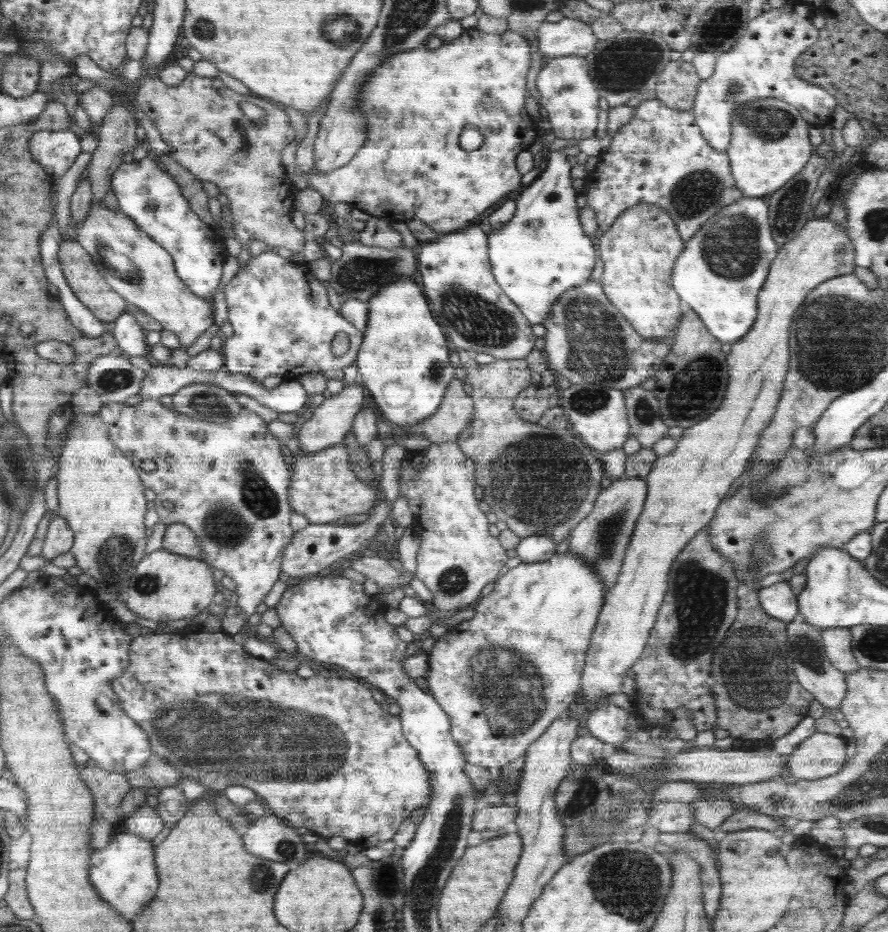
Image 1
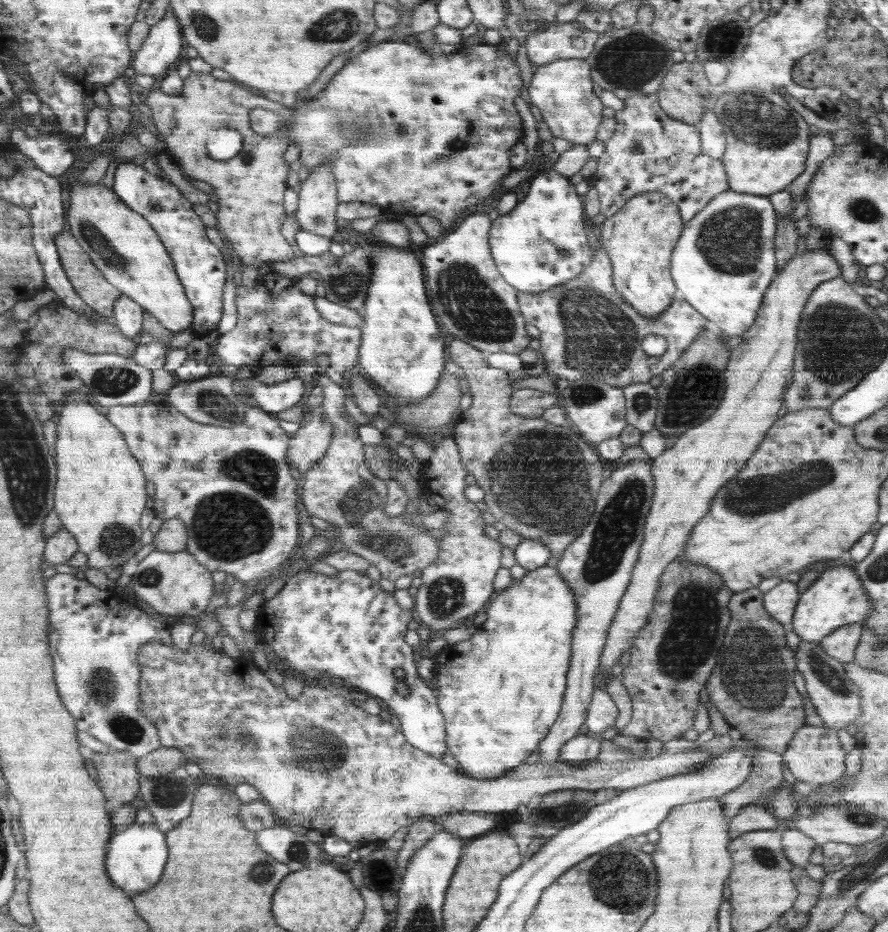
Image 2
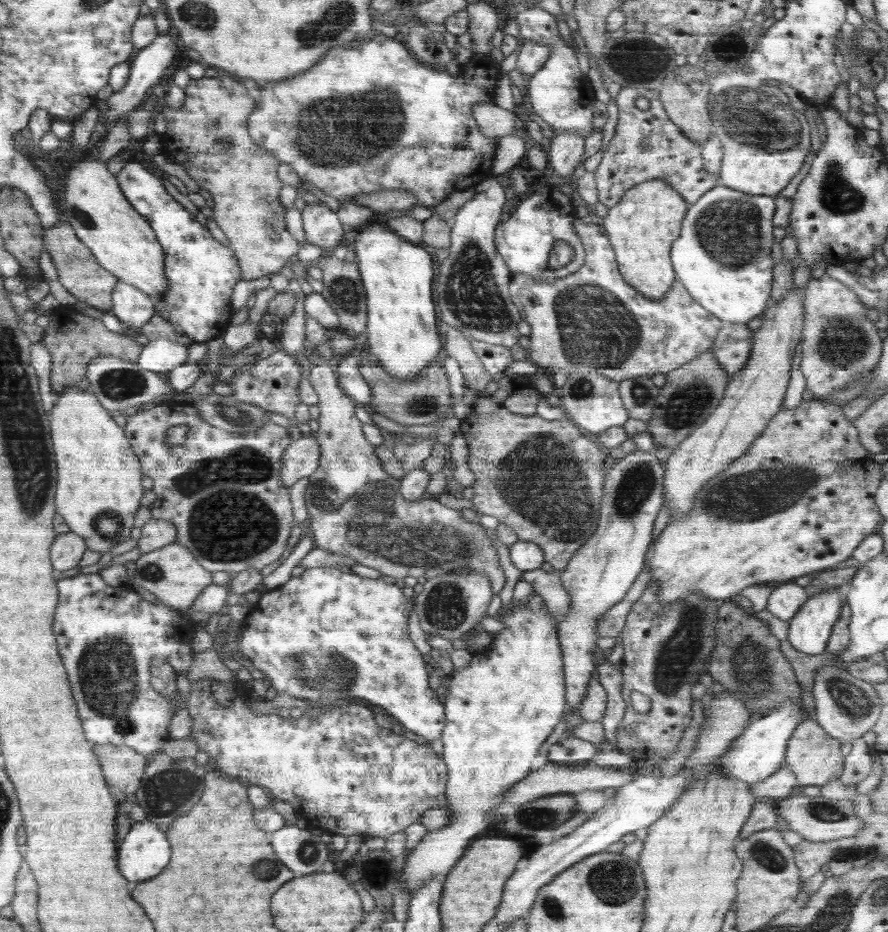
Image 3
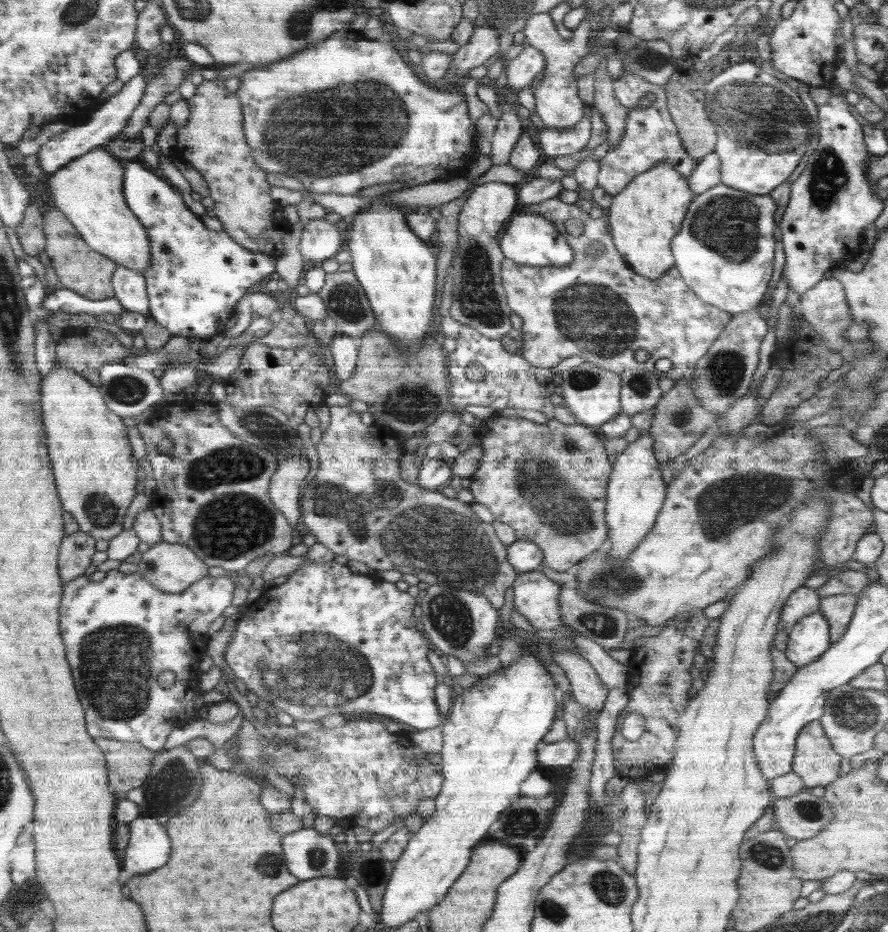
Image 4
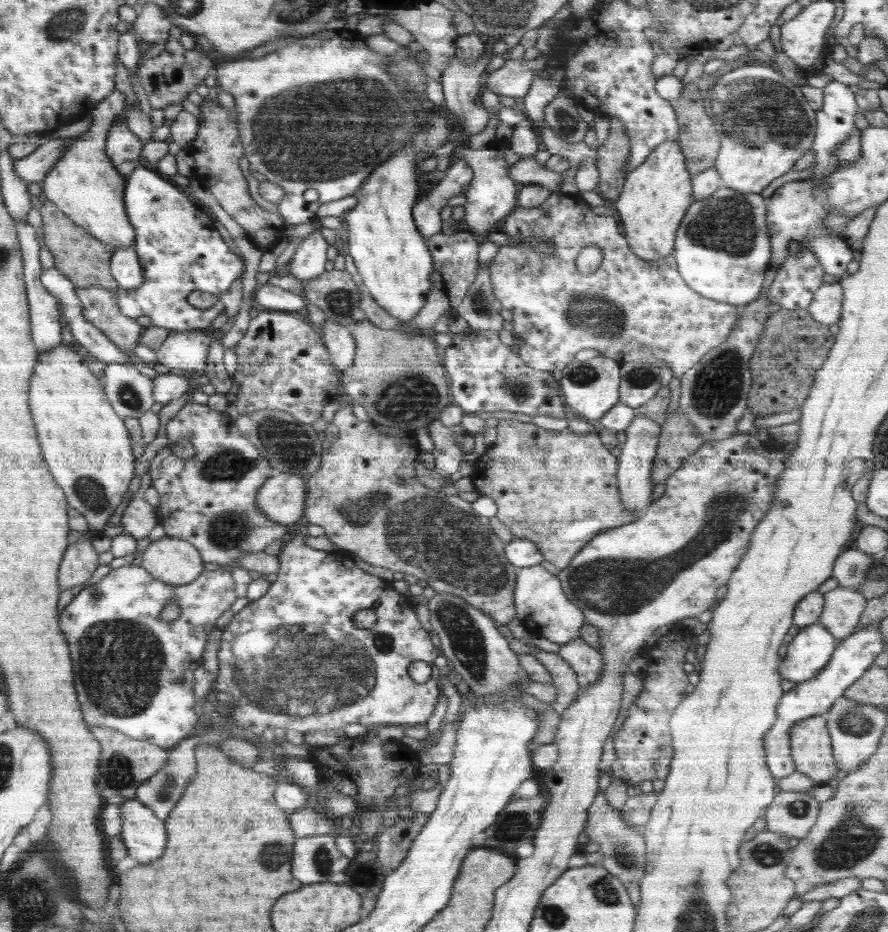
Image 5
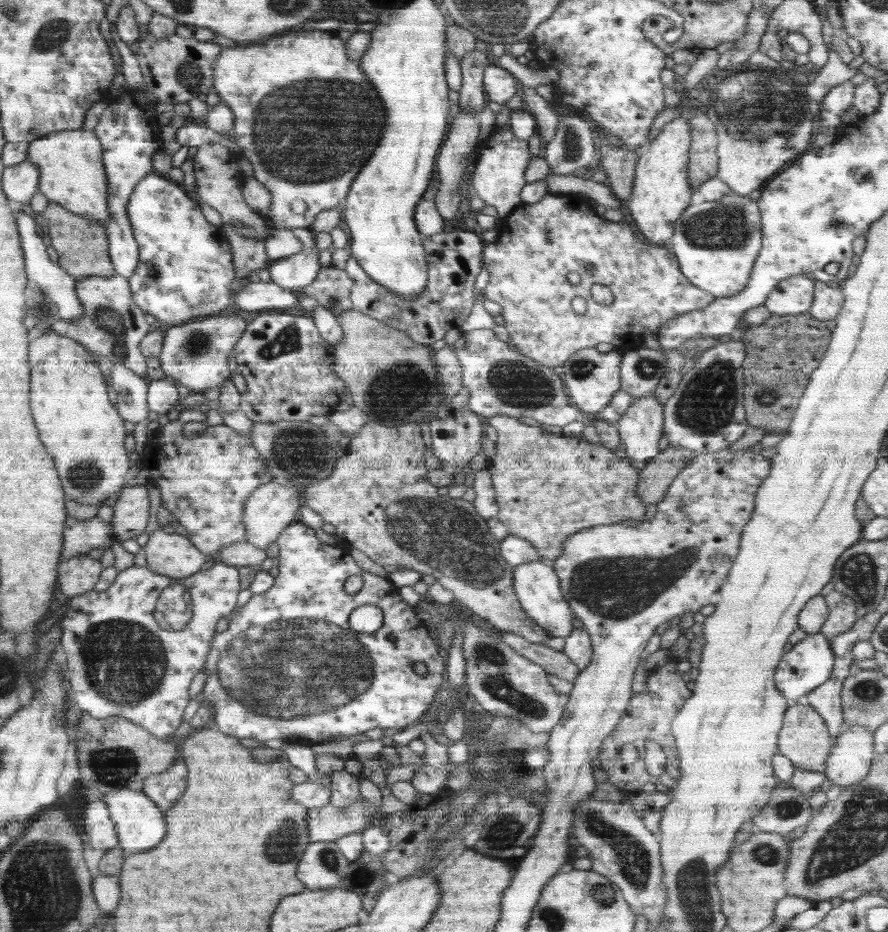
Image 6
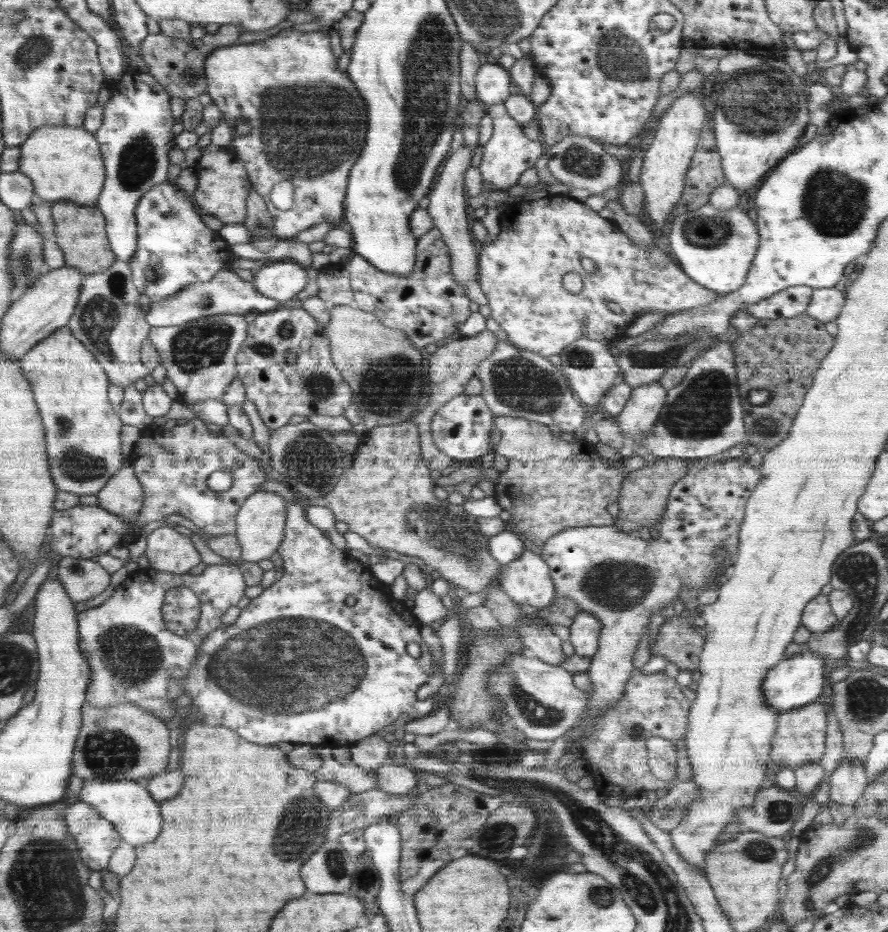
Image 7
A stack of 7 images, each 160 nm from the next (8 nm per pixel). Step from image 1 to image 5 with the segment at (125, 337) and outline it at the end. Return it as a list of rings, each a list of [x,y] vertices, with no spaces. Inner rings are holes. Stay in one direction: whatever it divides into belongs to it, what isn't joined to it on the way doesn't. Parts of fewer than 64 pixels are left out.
[[[118,247],[112,256],[112,273],[118,290],[138,289],[145,280],[144,268],[134,247]]]

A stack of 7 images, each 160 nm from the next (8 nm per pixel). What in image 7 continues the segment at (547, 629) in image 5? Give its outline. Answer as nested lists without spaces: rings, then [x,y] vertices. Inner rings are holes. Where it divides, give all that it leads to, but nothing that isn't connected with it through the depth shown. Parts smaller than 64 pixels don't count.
[[[526,549],[518,560],[502,566],[502,573],[497,574],[497,584],[504,594],[507,594],[514,603],[529,605],[544,610],[550,608],[556,594],[556,587],[552,579],[552,568],[540,555]]]

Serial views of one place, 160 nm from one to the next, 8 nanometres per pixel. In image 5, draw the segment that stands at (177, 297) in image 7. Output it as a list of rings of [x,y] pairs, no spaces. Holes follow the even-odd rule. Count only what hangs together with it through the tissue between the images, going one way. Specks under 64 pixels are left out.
[[[269,283],[257,287],[253,293],[253,300],[264,309],[284,312],[304,311],[308,303],[302,294],[289,292]]]

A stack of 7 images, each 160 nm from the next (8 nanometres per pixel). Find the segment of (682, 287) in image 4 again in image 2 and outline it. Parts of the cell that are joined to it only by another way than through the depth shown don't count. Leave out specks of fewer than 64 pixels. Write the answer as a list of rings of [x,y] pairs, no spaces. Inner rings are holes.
[[[600,245],[594,253],[592,264],[572,281],[553,286],[552,289],[536,294],[526,294],[520,291],[517,294],[517,302],[521,303],[522,314],[526,322],[530,322],[540,331],[540,350],[545,363],[547,373],[557,378],[565,378],[569,382],[580,380],[582,377],[592,376],[600,382],[610,382],[612,386],[630,386],[640,382],[648,383],[654,376],[665,373],[678,362],[682,354],[696,341],[696,335],[700,335],[706,329],[708,320],[702,316],[686,299],[677,295],[677,299],[661,315],[646,320],[630,303],[624,302],[622,294],[613,282],[613,263],[605,248]],[[644,336],[664,336],[668,340],[668,349],[662,356],[648,356],[642,350]]]

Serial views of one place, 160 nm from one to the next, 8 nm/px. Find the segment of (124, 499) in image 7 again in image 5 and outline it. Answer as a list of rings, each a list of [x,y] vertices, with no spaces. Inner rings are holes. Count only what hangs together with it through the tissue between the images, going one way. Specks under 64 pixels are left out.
[[[146,473],[141,476],[141,483],[136,494],[131,496],[127,509],[122,514],[121,523],[123,532],[133,536],[135,539],[148,537],[152,528],[157,525],[157,516],[155,508],[150,505],[144,492],[151,486],[151,476]]]

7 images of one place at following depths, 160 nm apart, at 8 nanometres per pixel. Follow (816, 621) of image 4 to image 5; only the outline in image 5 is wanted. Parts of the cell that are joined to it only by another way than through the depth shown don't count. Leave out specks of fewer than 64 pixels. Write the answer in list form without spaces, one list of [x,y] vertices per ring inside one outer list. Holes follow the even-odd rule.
[[[816,622],[806,628],[800,628],[799,633],[787,646],[786,656],[779,664],[779,674],[785,684],[791,686],[814,678],[827,665],[837,647],[837,639],[826,630],[824,625]]]

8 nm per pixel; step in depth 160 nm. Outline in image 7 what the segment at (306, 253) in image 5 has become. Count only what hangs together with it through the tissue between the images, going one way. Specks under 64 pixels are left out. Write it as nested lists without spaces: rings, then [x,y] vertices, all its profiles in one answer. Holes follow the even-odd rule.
[[[294,260],[268,262],[253,276],[251,283],[260,294],[283,302],[305,288],[310,268]]]

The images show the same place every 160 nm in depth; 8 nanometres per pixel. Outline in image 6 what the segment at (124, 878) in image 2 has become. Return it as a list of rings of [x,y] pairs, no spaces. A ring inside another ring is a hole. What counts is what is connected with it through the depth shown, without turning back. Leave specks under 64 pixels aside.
[[[114,788],[110,794],[104,794],[101,802],[106,803],[110,819],[116,825],[116,833],[119,838],[119,847],[128,854],[132,852],[146,852],[160,844],[160,840],[166,836],[166,822],[157,803],[152,802],[148,795],[142,791],[129,788]]]

